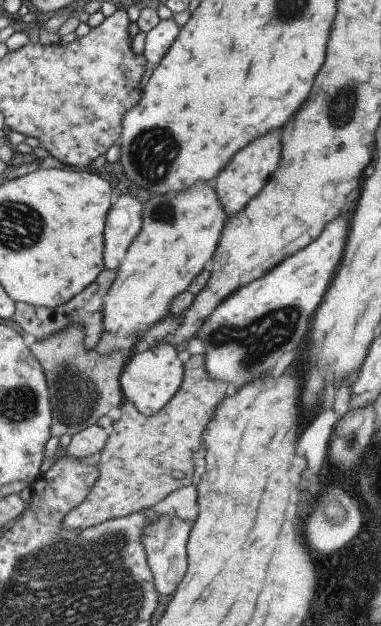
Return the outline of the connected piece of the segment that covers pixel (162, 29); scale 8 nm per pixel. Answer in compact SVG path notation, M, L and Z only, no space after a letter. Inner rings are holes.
M172 18L170 20L160 20L150 32L146 32L144 48L142 48L142 56L146 58L146 64L158 66L160 60L164 60L170 46L176 42L178 32L180 30L178 30L178 26L174 24Z

